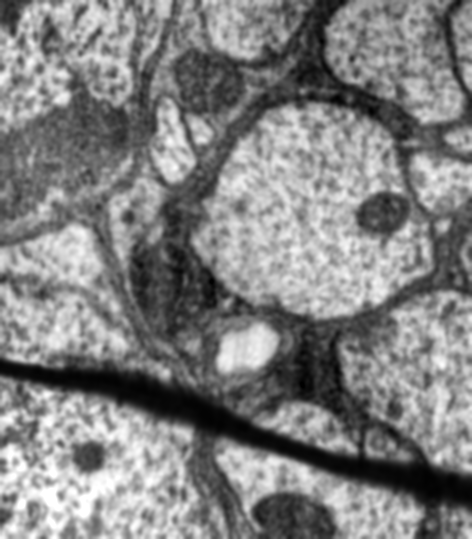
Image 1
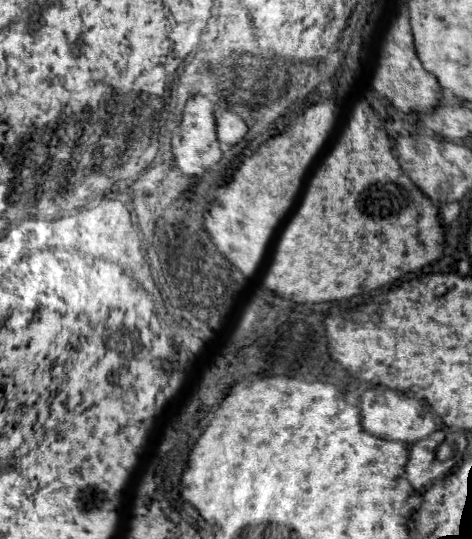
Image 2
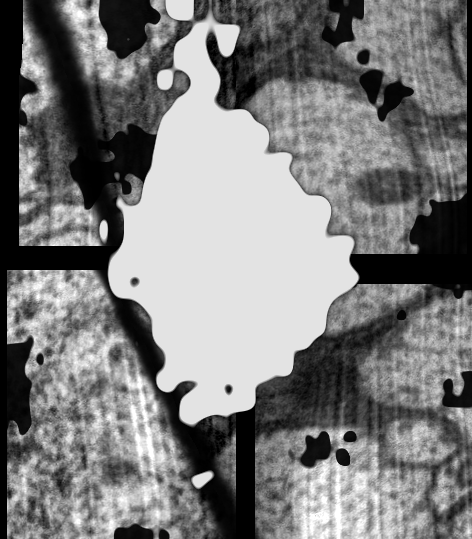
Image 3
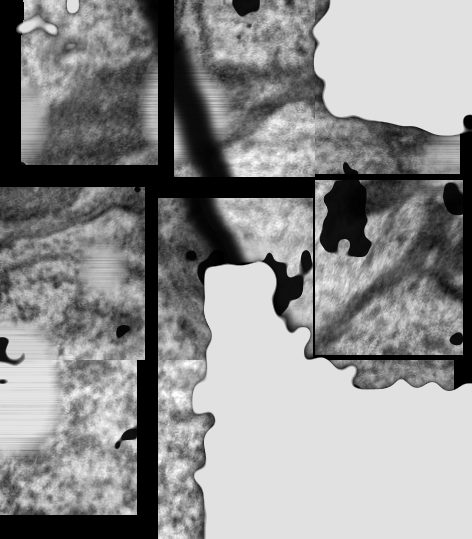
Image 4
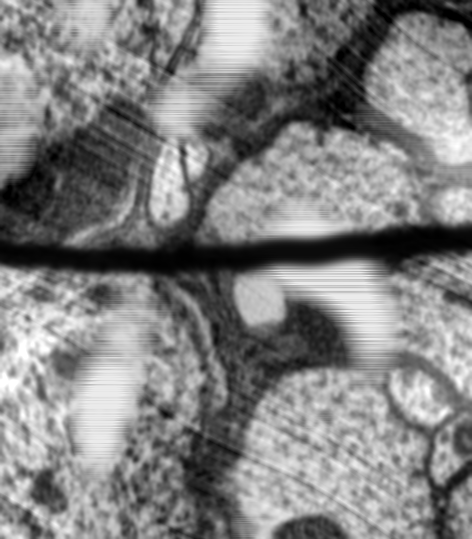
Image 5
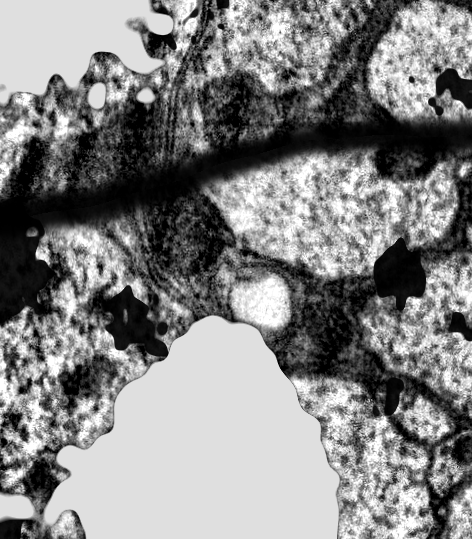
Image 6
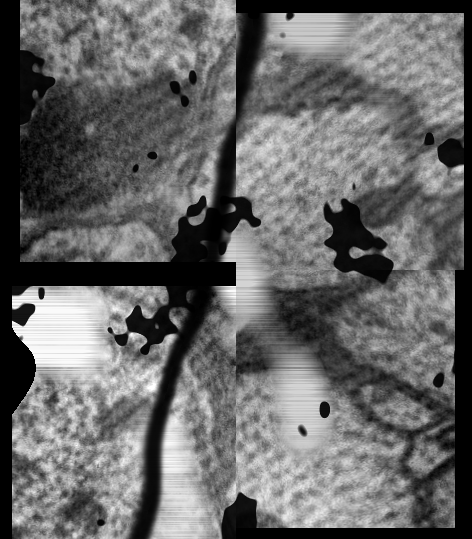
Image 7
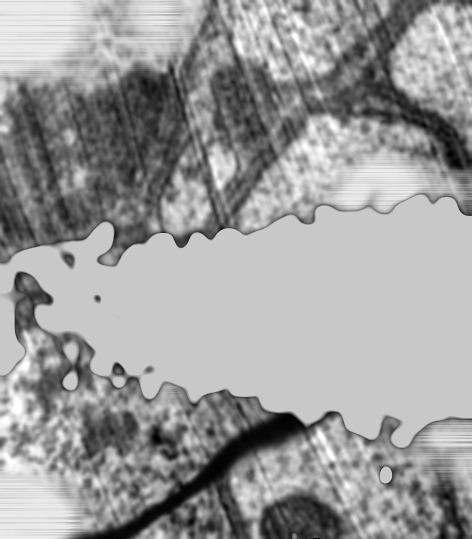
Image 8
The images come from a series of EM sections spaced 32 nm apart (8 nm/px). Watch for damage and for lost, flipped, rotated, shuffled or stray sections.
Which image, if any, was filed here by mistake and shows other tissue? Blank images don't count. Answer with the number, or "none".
none

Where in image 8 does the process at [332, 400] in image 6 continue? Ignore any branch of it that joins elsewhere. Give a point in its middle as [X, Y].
[317, 454]

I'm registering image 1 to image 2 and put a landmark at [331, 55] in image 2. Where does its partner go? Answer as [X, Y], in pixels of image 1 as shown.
[290, 57]

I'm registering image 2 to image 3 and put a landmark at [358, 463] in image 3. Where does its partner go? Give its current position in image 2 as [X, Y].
[339, 423]

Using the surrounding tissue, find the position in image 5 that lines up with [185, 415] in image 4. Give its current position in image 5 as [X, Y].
[174, 410]

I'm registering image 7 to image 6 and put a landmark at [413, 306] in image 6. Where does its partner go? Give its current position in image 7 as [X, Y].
[382, 311]

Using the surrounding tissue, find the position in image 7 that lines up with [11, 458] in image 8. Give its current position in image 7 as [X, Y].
[22, 439]

